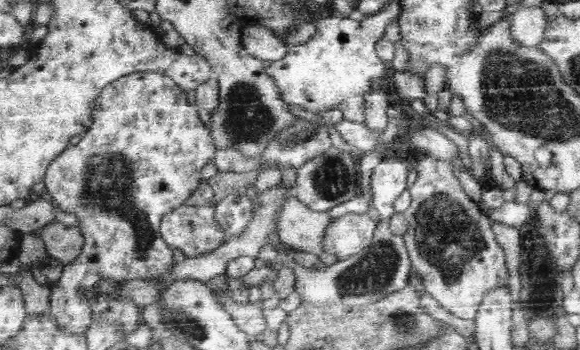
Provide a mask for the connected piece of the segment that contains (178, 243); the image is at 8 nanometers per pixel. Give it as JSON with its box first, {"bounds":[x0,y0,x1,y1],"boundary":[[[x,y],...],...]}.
{"bounds":[160,204,231,259],"boundary":[[[183,204],[164,215],[160,223],[161,235],[171,249],[183,251],[187,259],[208,254],[231,239],[231,235],[216,218],[215,211],[216,206],[211,204]]]}

